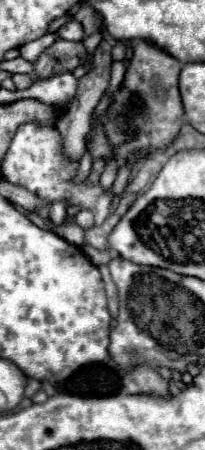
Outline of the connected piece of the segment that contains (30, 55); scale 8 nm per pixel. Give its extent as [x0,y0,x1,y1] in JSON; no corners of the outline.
[20,33,58,61]

